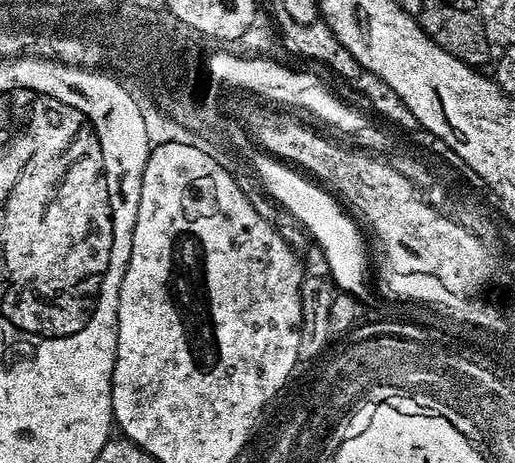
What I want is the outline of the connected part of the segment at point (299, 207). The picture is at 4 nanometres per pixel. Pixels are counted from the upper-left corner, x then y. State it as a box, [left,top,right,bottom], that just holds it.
[279,174,373,306]

